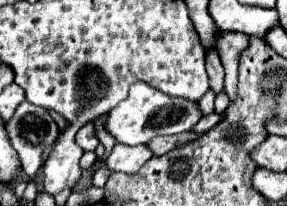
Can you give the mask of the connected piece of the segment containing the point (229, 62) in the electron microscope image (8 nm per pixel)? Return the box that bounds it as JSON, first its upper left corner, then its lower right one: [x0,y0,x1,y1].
[215,31,249,99]

